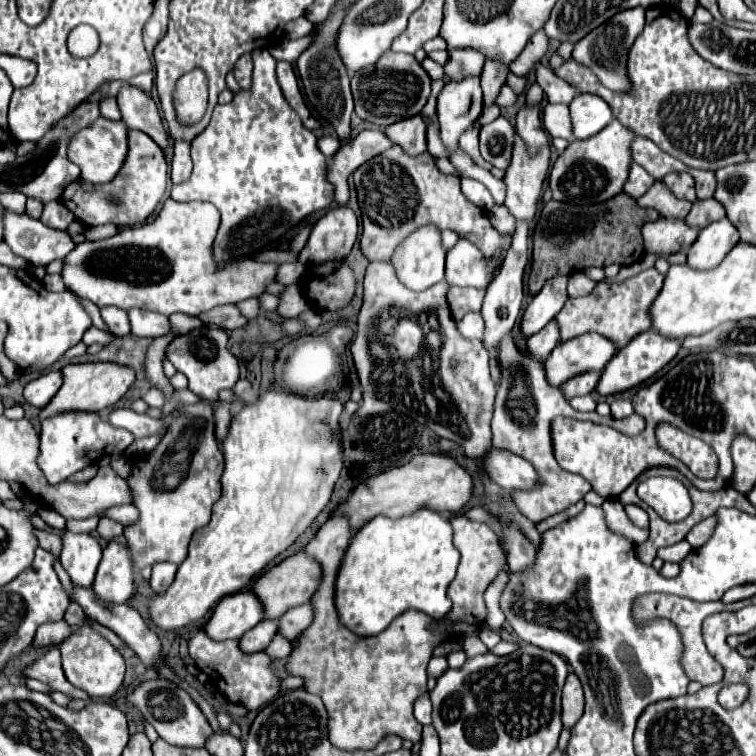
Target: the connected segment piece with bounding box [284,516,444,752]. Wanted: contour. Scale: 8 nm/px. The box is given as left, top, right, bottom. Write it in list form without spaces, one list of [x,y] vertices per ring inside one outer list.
[[[334,516],[304,548],[304,552],[322,566],[322,580],[310,602],[314,620],[298,636],[300,644],[292,648],[284,668],[288,674],[304,678],[304,690],[322,698],[328,712],[328,740],[332,746],[346,752],[372,750],[390,734],[418,742],[422,724],[414,718],[412,706],[418,696],[428,692],[426,668],[432,650],[442,642],[444,632],[430,632],[428,626],[434,620],[416,610],[406,610],[394,618],[384,632],[368,638],[356,636],[338,622],[334,608],[334,580],[350,536],[348,520]]]

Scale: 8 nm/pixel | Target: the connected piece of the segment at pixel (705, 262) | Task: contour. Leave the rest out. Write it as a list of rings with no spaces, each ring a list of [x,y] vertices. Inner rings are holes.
[[[722,218],[700,230],[696,242],[686,254],[686,264],[696,270],[716,268],[732,246],[738,244],[738,230],[730,220]]]

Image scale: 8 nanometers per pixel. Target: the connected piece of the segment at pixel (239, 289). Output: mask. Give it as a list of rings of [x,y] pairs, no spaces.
[[[168,198],[152,222],[144,226],[126,228],[106,240],[78,244],[66,256],[66,262],[62,268],[62,280],[66,288],[70,288],[82,298],[92,300],[98,308],[104,308],[104,306],[116,306],[124,310],[148,308],[152,312],[160,312],[166,316],[174,312],[186,312],[186,314],[198,316],[202,312],[208,312],[214,306],[236,304],[246,298],[254,298],[262,294],[266,284],[274,282],[276,264],[260,264],[250,258],[244,258],[240,262],[234,260],[232,264],[226,264],[226,268],[216,264],[212,256],[212,242],[216,238],[218,224],[220,224],[220,212],[218,208],[214,208],[214,204],[208,204],[208,202],[184,204]]]

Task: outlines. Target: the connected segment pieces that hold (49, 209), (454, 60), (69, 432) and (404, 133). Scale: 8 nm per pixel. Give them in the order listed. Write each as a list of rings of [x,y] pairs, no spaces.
[[[60,200],[46,204],[44,212],[42,212],[42,218],[40,218],[42,224],[52,226],[56,230],[64,230],[72,220],[74,220],[72,212],[68,212],[68,208]]]
[[[456,48],[456,52],[448,52],[448,62],[444,64],[444,72],[450,80],[462,80],[470,74],[480,74],[484,66],[484,56],[474,48]]]
[[[58,412],[56,416],[42,420],[38,466],[50,484],[58,484],[84,466],[98,462],[104,454],[122,454],[132,444],[132,440],[134,436],[130,432],[112,428],[108,422],[102,422],[98,412]]]
[[[412,116],[408,120],[400,120],[388,128],[384,128],[384,134],[404,148],[410,156],[418,156],[426,150],[426,124],[420,116]]]

